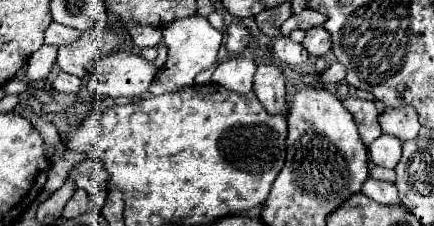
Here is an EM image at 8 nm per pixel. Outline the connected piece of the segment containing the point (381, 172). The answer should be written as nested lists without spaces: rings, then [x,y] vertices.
[[[373,165],[373,167],[371,167],[371,177],[377,179],[377,181],[389,181],[389,183],[395,183],[395,171],[393,171],[393,169],[383,169],[383,167]]]

